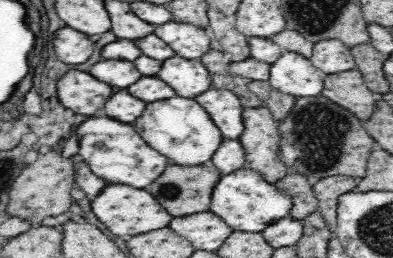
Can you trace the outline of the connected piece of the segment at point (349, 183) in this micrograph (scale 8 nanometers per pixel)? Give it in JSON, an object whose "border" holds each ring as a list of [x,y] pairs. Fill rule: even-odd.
{"border":[[[349,176],[324,177],[312,186],[327,227],[334,233],[337,225],[337,206],[340,195],[355,190],[357,179]]]}

